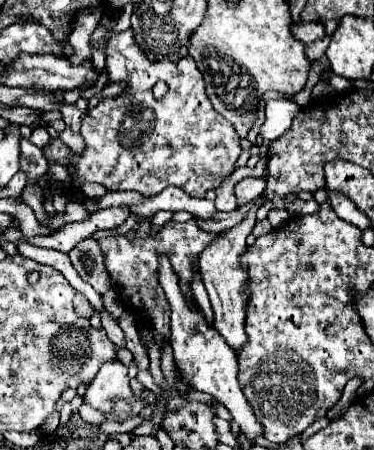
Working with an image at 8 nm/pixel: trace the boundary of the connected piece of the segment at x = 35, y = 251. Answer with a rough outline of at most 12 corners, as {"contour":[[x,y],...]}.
{"contour":[[16,243],[24,257],[50,265],[68,279],[76,291],[102,309],[102,299],[74,271],[68,255]]}

